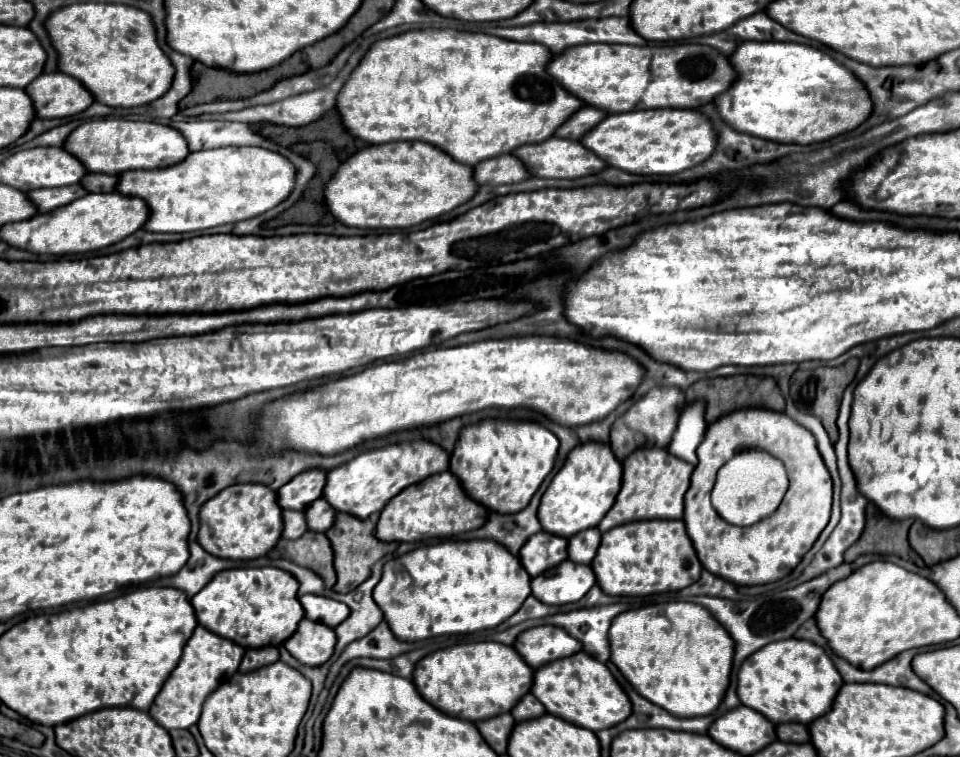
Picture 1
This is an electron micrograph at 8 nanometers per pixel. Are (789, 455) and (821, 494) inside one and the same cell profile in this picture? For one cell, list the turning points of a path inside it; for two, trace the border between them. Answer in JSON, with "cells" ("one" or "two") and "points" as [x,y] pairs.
{"cells":"one","points":[[805,475]]}

